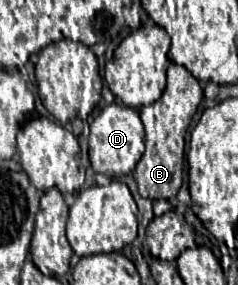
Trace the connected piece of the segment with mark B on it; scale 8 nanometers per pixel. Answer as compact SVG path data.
M170 65L168 83L162 97L150 107L140 109L140 119L146 129L146 151L136 165L138 191L146 199L174 199L184 181L184 135L202 101L200 83L186 71L186 67Z

